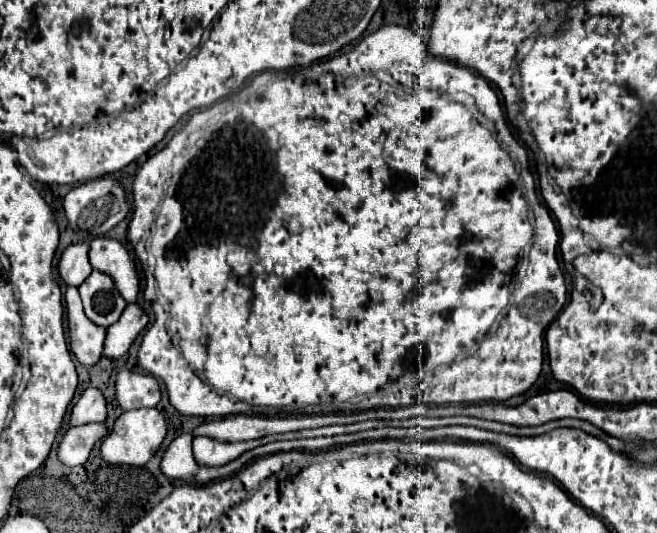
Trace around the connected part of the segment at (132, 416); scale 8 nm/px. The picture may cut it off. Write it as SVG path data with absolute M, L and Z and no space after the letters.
M158 409L126 411L116 419L116 425L108 433L108 437L104 437L102 447L100 447L100 455L102 455L102 459L106 459L108 463L114 463L114 465L120 463L120 465L142 467L160 449L162 441L166 439L166 433L168 433L168 425L166 425L164 415Z

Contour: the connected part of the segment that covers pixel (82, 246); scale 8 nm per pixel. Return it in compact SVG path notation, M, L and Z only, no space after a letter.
M76 243L76 245L70 245L62 253L60 263L58 263L58 273L66 285L78 287L92 273L88 251L90 251L88 243Z

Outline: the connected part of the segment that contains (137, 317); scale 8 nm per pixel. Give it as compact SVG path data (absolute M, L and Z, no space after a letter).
M130 303L124 309L120 321L116 321L114 325L108 327L104 355L110 357L110 359L122 357L130 349L130 345L134 343L134 339L138 337L138 333L148 325L148 321L150 321L150 317L142 309L142 305Z

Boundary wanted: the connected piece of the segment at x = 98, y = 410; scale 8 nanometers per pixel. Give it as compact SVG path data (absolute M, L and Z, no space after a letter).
M88 387L72 409L70 425L78 427L78 425L98 423L98 421L104 423L106 415L108 415L108 411L106 411L106 399L104 399L102 391L98 391L96 387Z

